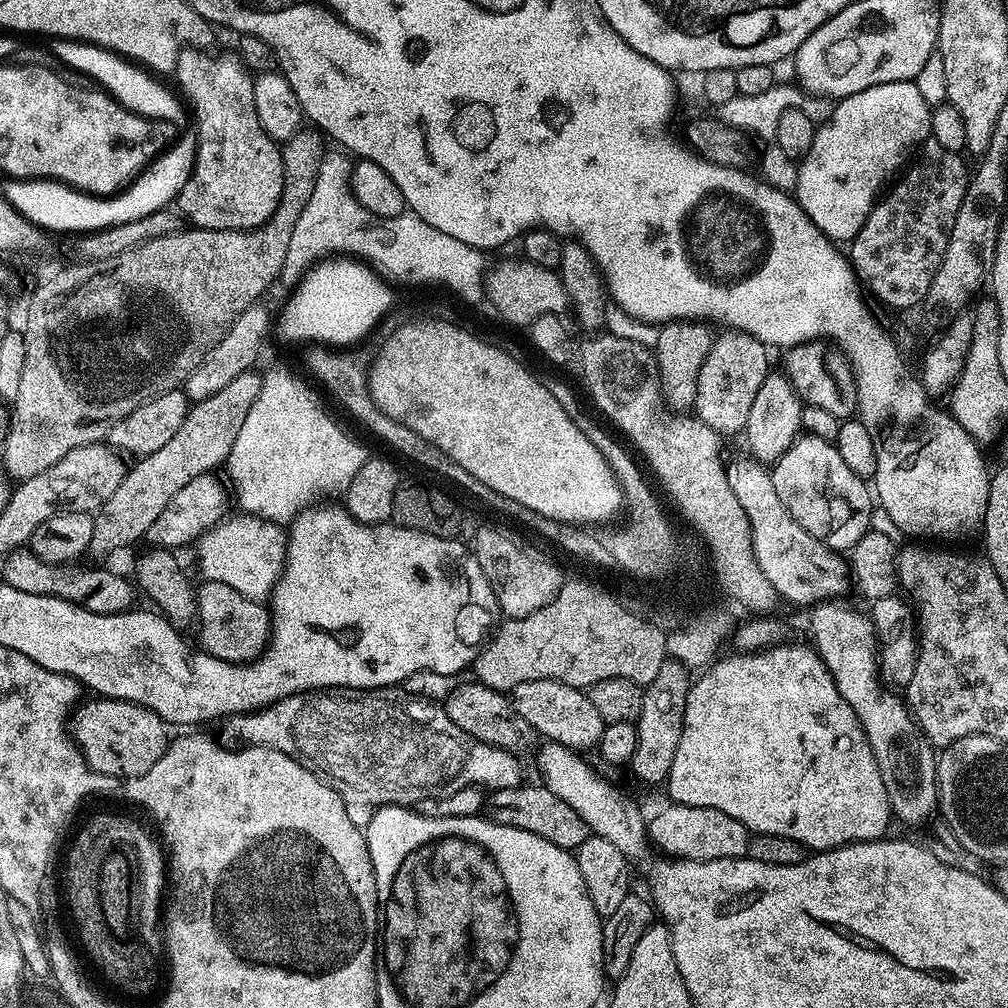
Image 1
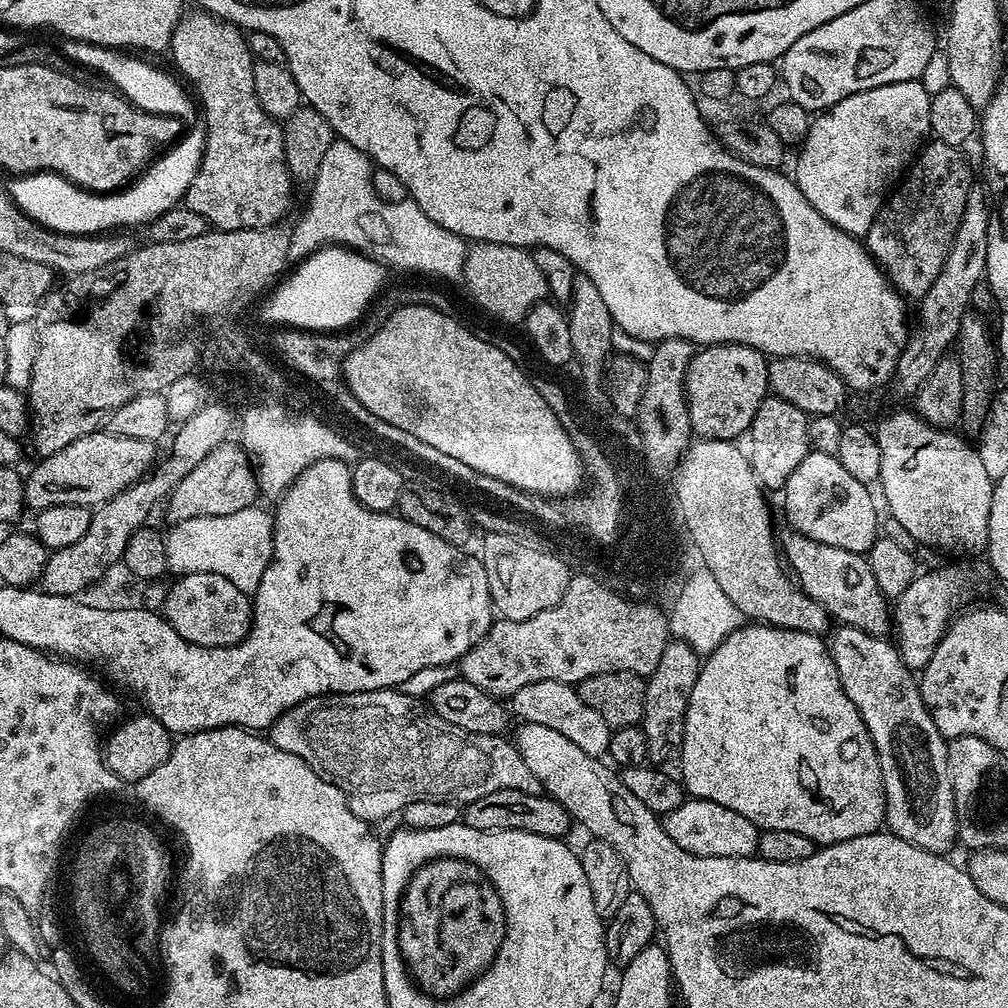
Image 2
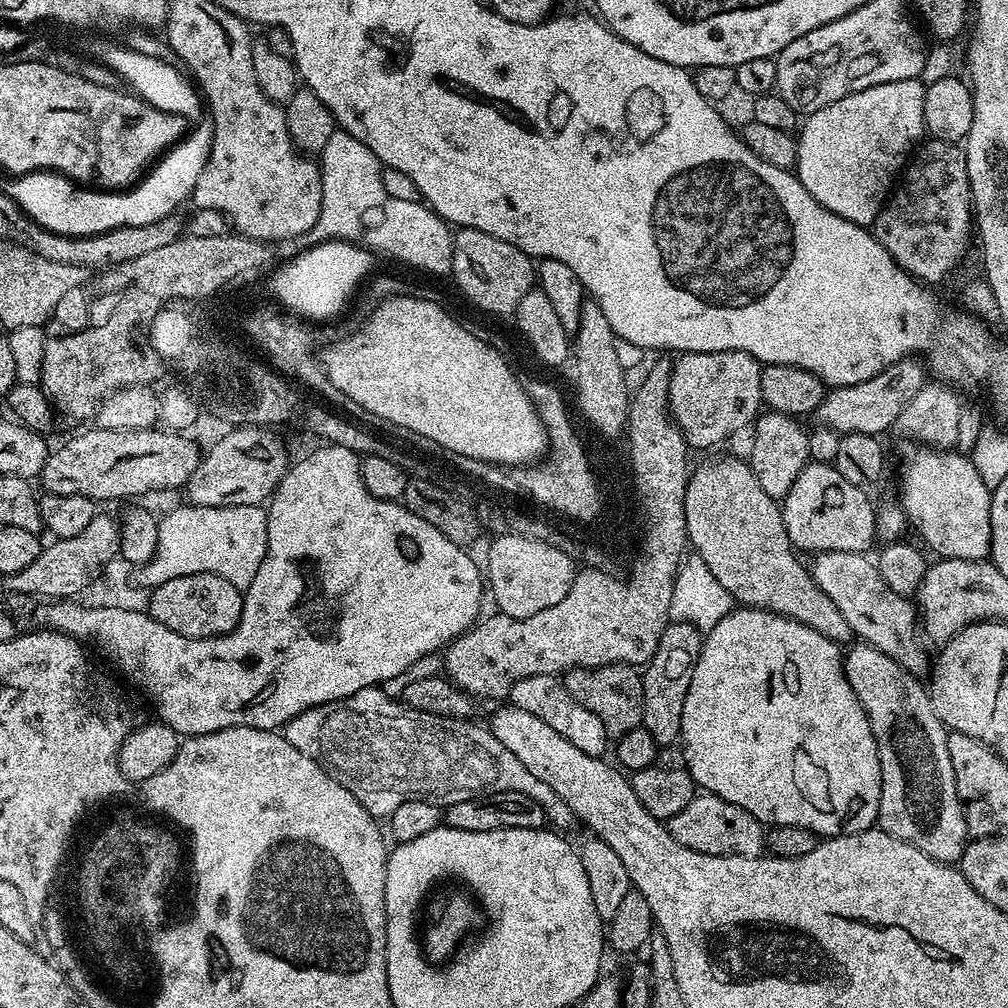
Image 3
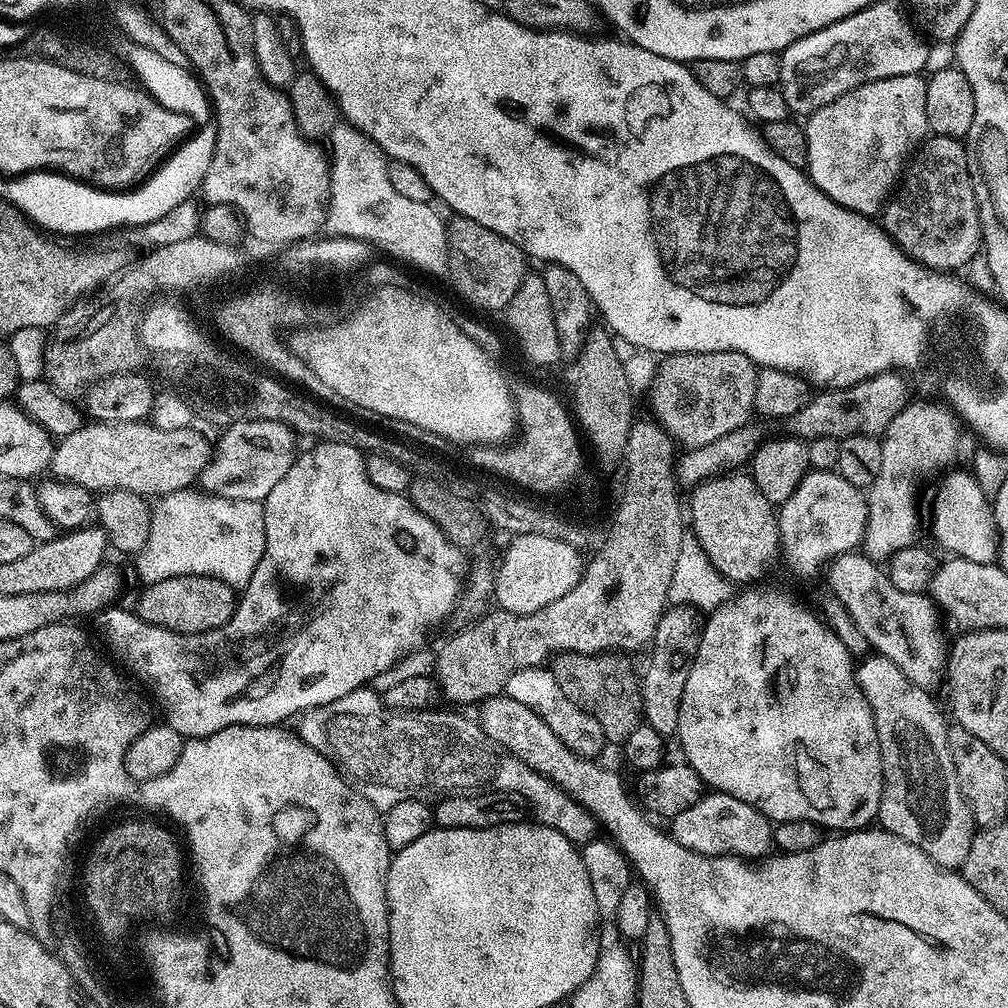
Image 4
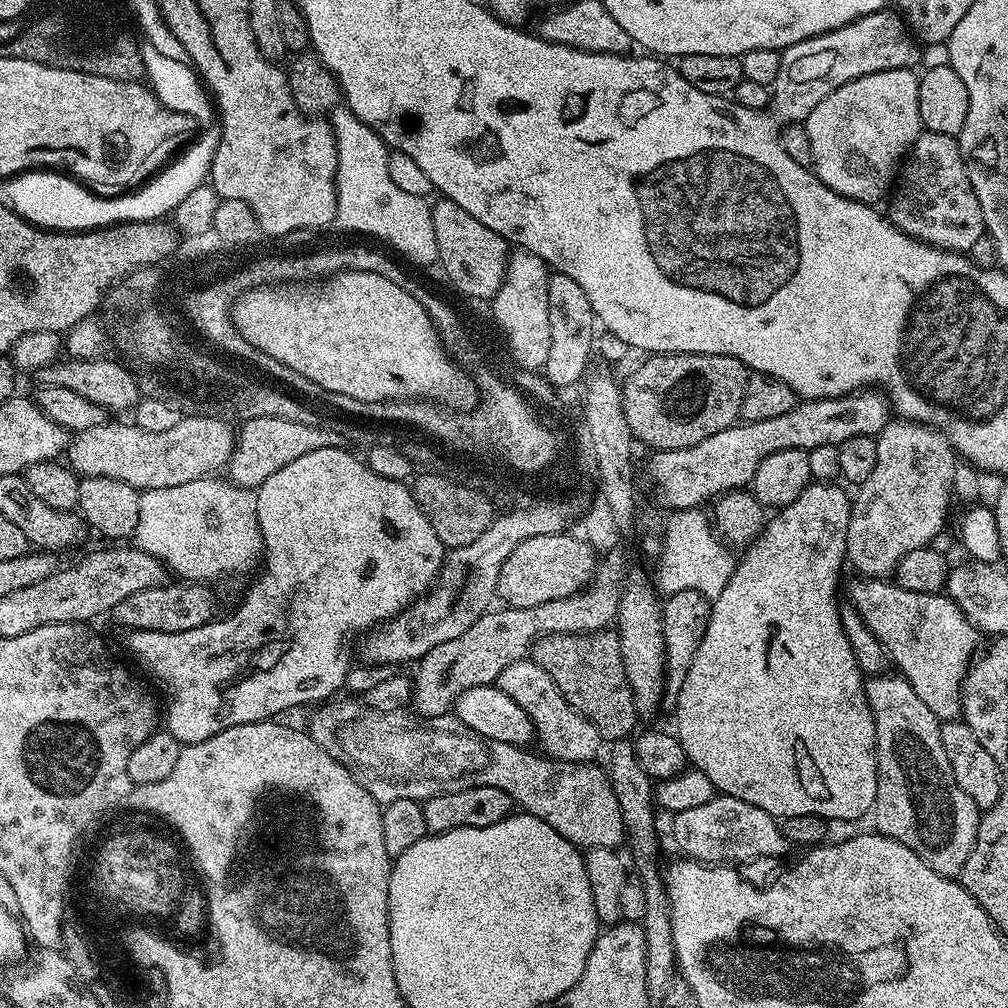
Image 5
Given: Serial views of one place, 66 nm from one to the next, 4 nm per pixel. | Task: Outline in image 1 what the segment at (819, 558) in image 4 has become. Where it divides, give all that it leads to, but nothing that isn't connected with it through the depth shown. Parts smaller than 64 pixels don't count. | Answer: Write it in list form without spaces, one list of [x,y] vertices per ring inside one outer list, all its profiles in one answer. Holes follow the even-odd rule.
[[[801,435],[790,450],[771,465],[770,471],[774,490],[778,490],[798,526],[819,536],[828,547],[851,550],[869,532],[874,509],[873,493],[862,477],[842,462],[842,454],[838,454],[833,441]]]

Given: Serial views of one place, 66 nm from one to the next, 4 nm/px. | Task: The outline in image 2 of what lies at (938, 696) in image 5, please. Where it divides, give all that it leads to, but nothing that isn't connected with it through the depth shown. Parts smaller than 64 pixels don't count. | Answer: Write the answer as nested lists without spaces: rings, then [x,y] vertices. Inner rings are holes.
[[[785,532],[784,537],[779,537],[778,544],[800,589],[822,605],[833,621],[840,620],[836,622],[871,636],[887,637],[890,632],[890,600],[882,594],[882,590],[878,590],[867,559],[859,552],[814,542],[800,532]]]

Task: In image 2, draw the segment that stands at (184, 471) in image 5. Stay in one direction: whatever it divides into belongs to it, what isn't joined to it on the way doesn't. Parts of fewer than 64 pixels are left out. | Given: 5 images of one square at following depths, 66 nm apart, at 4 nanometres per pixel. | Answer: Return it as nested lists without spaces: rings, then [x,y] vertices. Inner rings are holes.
[[[94,430],[39,461],[40,465],[24,480],[24,503],[32,510],[67,504],[104,504],[152,471],[158,460],[156,448],[150,440]]]

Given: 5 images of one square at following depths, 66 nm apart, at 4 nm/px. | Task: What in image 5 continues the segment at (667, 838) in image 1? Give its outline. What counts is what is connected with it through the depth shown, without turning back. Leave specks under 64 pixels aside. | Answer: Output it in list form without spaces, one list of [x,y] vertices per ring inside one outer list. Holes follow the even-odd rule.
[[[716,794],[710,802],[703,803],[702,806],[691,807],[690,810],[682,810],[675,813],[671,817],[672,820],[672,840],[681,848],[683,855],[690,860],[699,860],[707,862],[713,866],[719,865],[721,862],[736,862],[732,860],[752,860],[755,856],[784,856],[790,851],[788,840],[784,837],[783,827],[778,823],[777,817],[766,814],[766,810],[758,810],[758,806],[750,806],[750,802],[742,802],[733,796]]]

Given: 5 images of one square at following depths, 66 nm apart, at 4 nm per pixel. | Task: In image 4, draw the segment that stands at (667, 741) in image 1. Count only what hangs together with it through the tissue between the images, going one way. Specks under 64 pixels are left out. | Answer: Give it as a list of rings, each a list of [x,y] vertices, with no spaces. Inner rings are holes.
[[[678,604],[669,607],[662,614],[656,627],[656,633],[650,645],[652,661],[648,669],[642,672],[640,693],[644,699],[644,720],[658,734],[671,737],[678,726],[678,710],[682,702],[682,690],[686,690],[686,678],[694,666],[698,654],[700,639],[704,633],[705,617],[700,609],[689,604]]]

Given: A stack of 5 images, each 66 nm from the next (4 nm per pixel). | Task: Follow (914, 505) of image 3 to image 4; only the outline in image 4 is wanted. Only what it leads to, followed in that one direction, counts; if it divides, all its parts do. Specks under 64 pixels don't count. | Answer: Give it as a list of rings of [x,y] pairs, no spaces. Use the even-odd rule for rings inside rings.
[[[964,470],[951,471],[939,488],[932,510],[932,528],[939,544],[951,555],[966,558],[967,561],[992,564],[999,557],[999,536],[997,534],[996,516],[992,512],[991,501],[984,495],[976,479]]]

